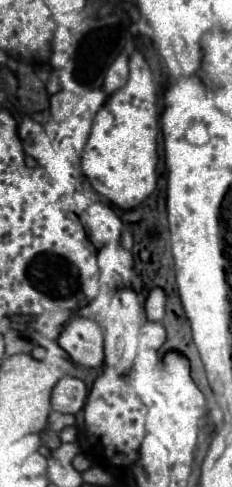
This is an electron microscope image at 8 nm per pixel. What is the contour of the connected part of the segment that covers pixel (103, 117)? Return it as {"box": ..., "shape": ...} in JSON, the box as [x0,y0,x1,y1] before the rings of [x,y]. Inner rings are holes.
{"box":[82,51,158,209],"shape":[[[134,51],[130,55],[128,83],[124,85],[124,89],[112,93],[94,117],[92,133],[82,155],[82,169],[84,175],[90,179],[92,187],[100,195],[104,195],[120,209],[132,209],[140,205],[156,189],[156,163],[158,163],[158,93],[156,93],[154,75],[146,59],[142,57],[140,51]]]}

